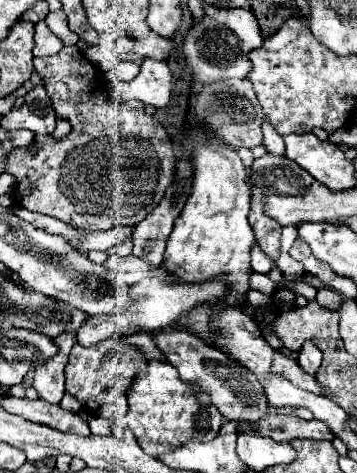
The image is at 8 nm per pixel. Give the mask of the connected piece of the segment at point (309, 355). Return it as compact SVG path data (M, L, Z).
M305 343L305 345L301 347L301 351L299 351L297 361L299 361L299 367L301 367L307 375L315 377L315 373L317 373L319 367L321 367L321 351L319 351L319 347L315 347L313 343Z

